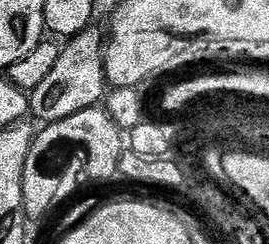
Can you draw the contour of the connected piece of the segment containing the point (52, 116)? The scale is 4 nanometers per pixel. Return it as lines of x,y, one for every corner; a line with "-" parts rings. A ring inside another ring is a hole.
90,25
79,35
69,39
60,50
57,65
37,85
35,91
30,92
31,109
30,114
40,119
40,124
56,123
65,117
73,117
73,113
81,113
81,109
100,106
104,101
103,94
109,91
107,81
107,69
105,67
105,31

